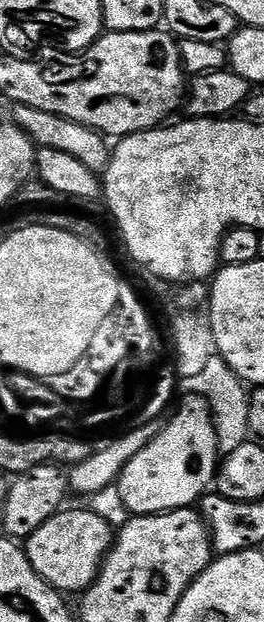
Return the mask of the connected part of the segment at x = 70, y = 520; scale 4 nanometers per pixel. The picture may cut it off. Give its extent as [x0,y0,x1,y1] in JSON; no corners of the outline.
[23,508,115,595]

